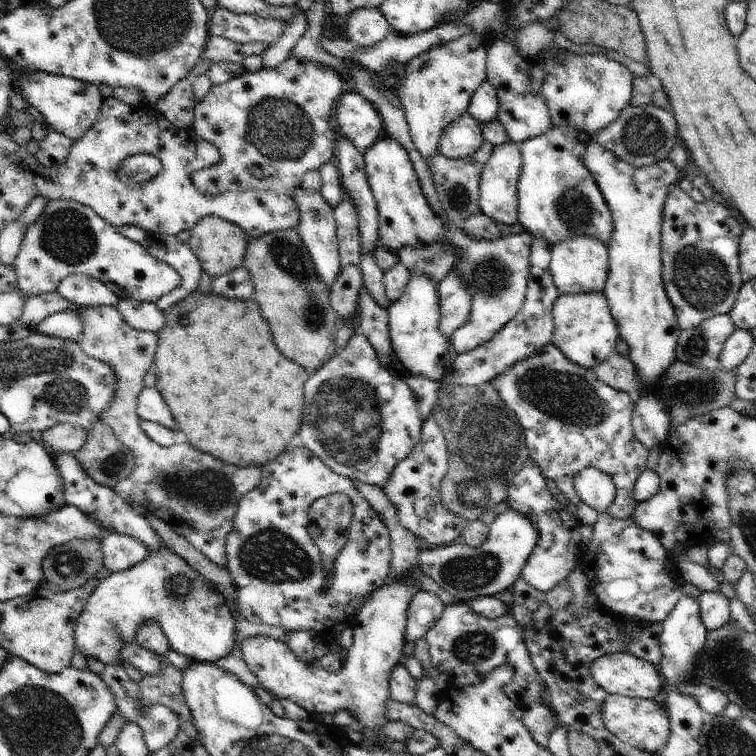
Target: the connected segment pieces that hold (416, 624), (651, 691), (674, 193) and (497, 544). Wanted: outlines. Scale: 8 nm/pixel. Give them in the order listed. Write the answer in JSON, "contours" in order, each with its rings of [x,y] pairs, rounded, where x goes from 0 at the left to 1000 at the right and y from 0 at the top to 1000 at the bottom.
{"contours":[[[[556,782],[545,790],[540,803],[537,847],[550,849],[557,845],[571,831],[577,821],[582,820],[587,796],[581,788],[571,786],[569,782]]],[[[804,864],[782,878],[784,898],[804,918],[865,926],[877,902],[864,878],[836,864]]],[[[893,241],[881,258],[877,270],[874,294],[874,335],[877,347],[876,368],[880,382],[893,410],[901,437],[918,434],[939,419],[964,415],[971,405],[976,388],[984,376],[978,351],[978,323],[981,296],[971,288],[968,278],[946,263],[922,269],[913,258],[899,250],[899,241]]],[[[672,672],[647,694],[646,709],[635,722],[623,724],[608,714],[573,726],[563,722],[554,730],[552,739],[558,758],[563,758],[582,778],[601,788],[604,796],[619,796],[676,780],[689,763],[689,754],[710,714],[712,702],[697,684]]]]}

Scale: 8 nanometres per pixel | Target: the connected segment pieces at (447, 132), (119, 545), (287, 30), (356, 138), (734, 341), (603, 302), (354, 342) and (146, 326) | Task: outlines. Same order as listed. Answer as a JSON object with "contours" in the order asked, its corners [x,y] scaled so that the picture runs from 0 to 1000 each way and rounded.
{"contours":[[[[616,148],[587,168],[581,180],[578,201],[595,212],[616,209],[627,204],[640,187],[635,163]]],[[[148,705],[135,716],[136,749],[149,758],[167,755],[193,741],[197,725],[184,712]]],[[[397,16],[380,32],[365,57],[354,61],[344,73],[349,90],[364,90],[384,75],[385,66],[392,61],[394,52],[405,42],[407,29],[403,16]]],[[[458,116],[444,135],[443,169],[481,201],[508,180],[509,164],[495,139],[467,116]]],[[[974,435],[958,454],[948,487],[962,491],[974,489],[987,476],[997,454],[999,447],[991,437]]],[[[799,388],[741,390],[731,402],[729,417],[733,427],[729,454],[758,480],[784,488],[813,466],[819,437]]],[[[472,437],[466,447],[423,483],[402,508],[402,545],[394,577],[414,602],[446,628],[485,642],[505,646],[519,620],[530,612],[553,587],[560,558],[552,541],[552,529],[537,504],[519,497],[501,479],[491,452]]],[[[159,396],[153,407],[165,421],[165,425],[187,438],[198,438],[209,442],[218,430],[218,415],[204,402],[177,396]]]]}

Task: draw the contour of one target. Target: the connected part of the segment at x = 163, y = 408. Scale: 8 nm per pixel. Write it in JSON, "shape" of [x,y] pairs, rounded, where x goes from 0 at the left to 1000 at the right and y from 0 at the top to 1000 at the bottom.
{"shape":[[[204,512],[188,515],[181,528],[181,546],[188,556],[204,557],[238,575],[239,566],[230,556],[213,519]]]}

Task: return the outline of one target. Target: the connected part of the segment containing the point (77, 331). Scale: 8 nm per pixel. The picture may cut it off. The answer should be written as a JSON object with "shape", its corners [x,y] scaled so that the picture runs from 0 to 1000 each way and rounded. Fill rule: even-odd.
{"shape":[[[102,405],[98,411],[71,414],[62,418],[45,438],[82,450],[103,451],[110,439],[110,423],[107,425],[104,419],[104,407]]]}

